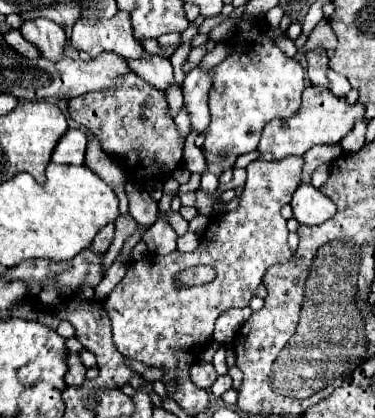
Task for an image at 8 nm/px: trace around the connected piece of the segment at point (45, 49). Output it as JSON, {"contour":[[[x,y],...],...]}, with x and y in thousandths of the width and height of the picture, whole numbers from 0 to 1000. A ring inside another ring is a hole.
{"contour":[[[67,48],[51,67],[72,100],[93,105],[115,139],[125,144],[157,144],[168,134],[173,110],[173,72],[147,57],[141,48]]]}

